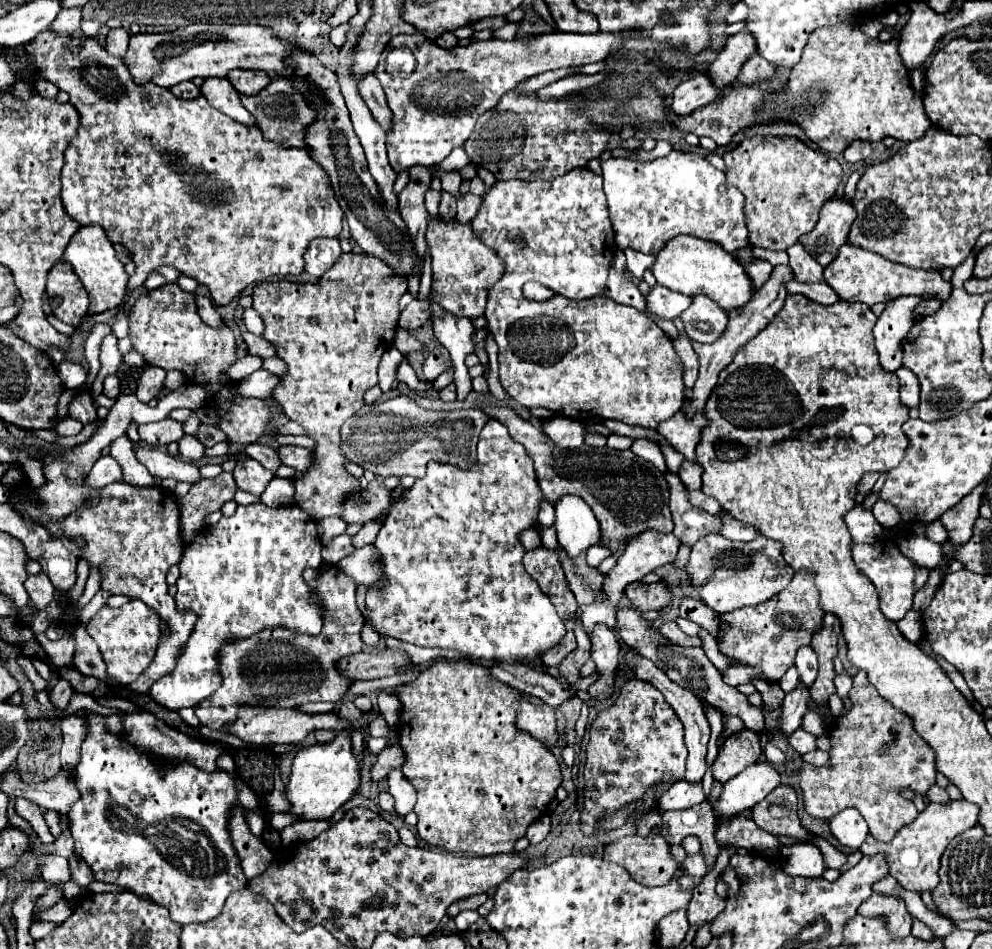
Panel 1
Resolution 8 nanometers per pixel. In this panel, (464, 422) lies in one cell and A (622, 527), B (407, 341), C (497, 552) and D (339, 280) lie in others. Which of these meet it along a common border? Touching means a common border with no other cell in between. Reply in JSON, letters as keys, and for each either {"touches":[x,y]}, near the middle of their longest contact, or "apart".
{"A":{"touches":[484,414]},"B":"apart","C":{"touches":[455,464]},"D":{"touches":[340,429]}}

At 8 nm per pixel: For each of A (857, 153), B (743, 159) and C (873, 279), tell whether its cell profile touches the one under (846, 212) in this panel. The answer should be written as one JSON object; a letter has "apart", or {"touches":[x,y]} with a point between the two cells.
{"A":"apart","B":{"touches":[817,218]},"C":{"touches":[836,255]}}

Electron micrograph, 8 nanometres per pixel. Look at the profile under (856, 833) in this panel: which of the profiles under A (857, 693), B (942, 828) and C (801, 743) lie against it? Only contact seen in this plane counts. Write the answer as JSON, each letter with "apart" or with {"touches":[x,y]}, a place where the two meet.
{"A":{"touches":[858,812]},"B":{"touches":[863,842]},"C":"apart"}

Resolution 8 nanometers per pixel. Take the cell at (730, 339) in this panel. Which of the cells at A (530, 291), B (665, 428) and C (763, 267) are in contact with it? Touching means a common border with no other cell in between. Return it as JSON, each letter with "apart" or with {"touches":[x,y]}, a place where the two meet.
{"A":"apart","B":{"touches":[692,413]},"C":{"touches":[765,282]}}

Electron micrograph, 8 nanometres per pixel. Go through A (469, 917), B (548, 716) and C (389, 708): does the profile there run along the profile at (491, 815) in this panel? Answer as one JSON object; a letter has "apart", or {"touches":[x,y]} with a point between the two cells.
{"A":"apart","B":{"touches":[525,730]},"C":{"touches":[400,712]}}

